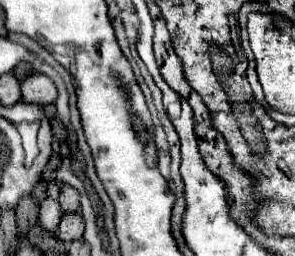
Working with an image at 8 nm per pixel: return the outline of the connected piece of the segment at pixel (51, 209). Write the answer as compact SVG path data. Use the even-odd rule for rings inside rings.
M44 199L40 203L40 225L48 231L54 231L62 219L62 209L56 199Z

